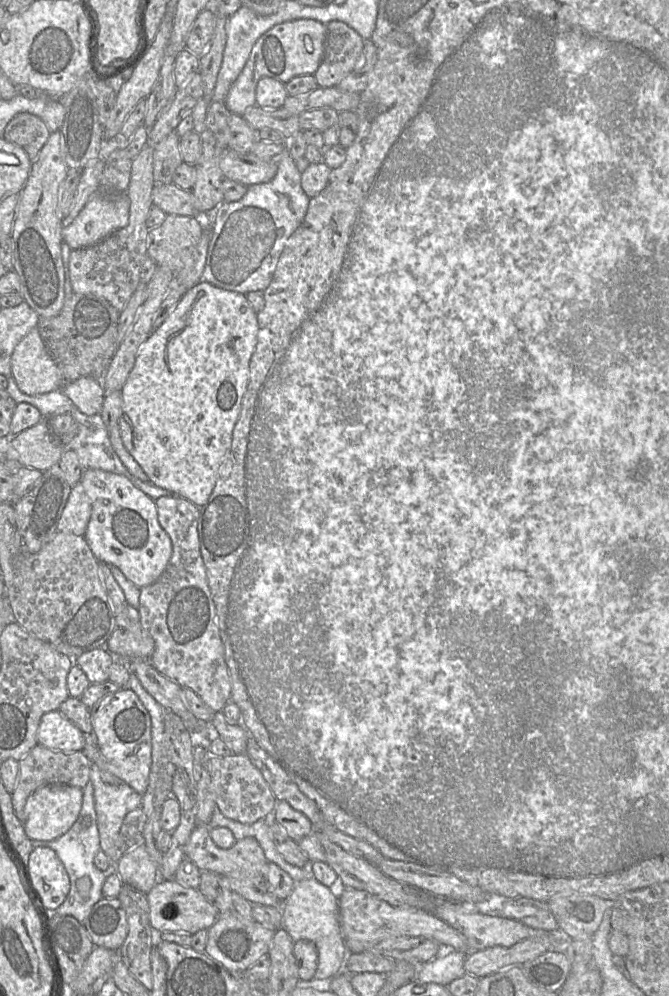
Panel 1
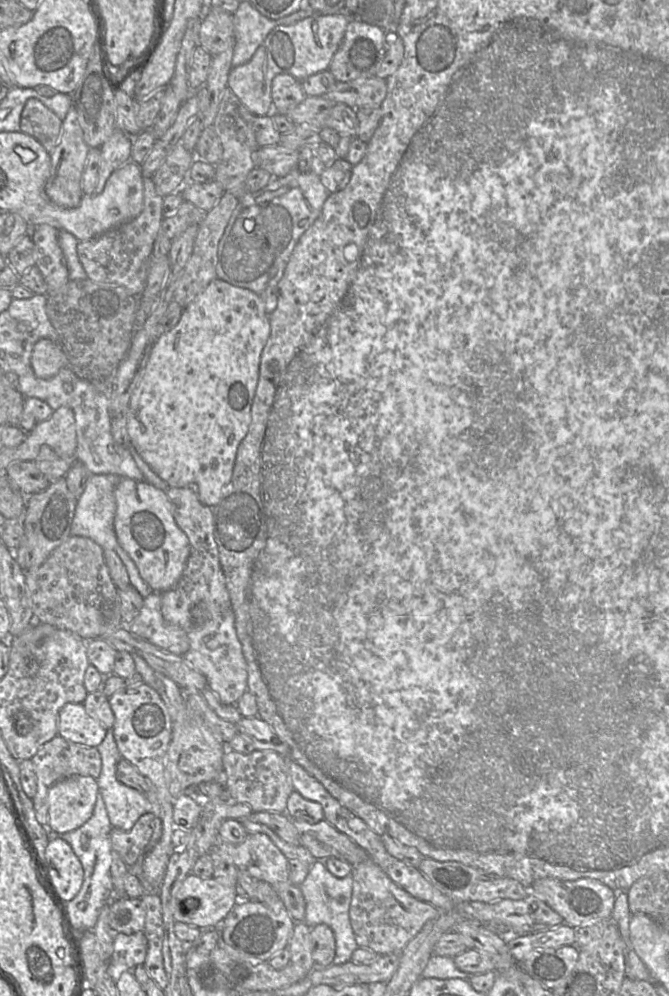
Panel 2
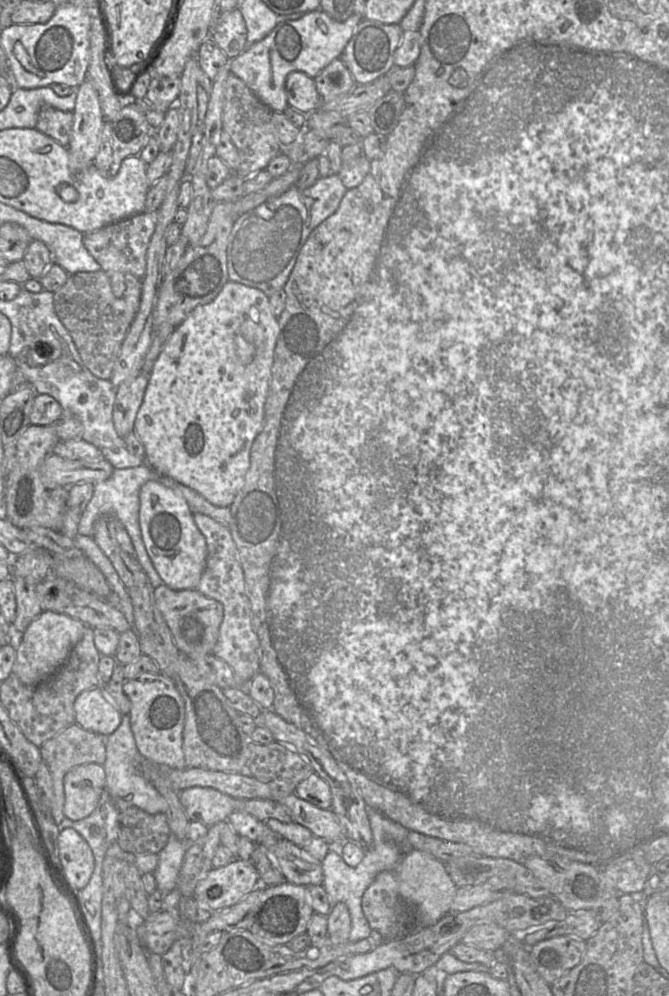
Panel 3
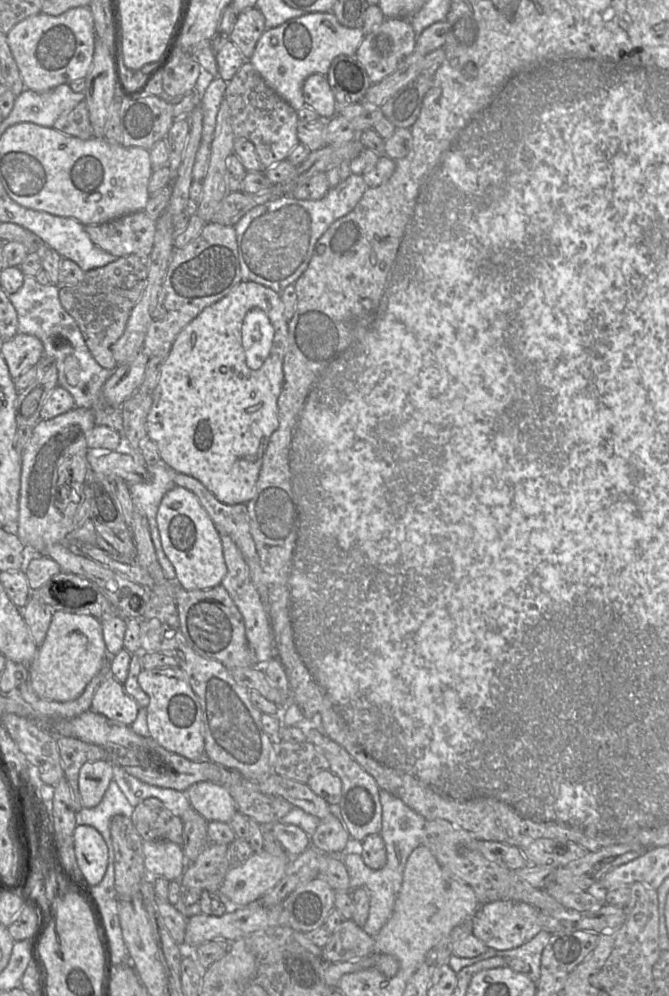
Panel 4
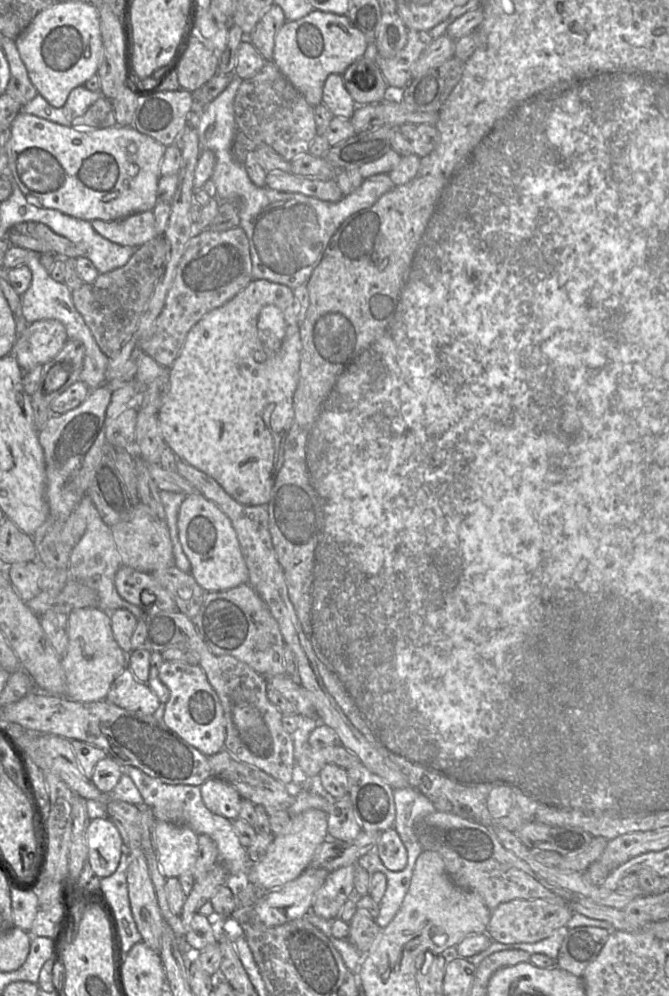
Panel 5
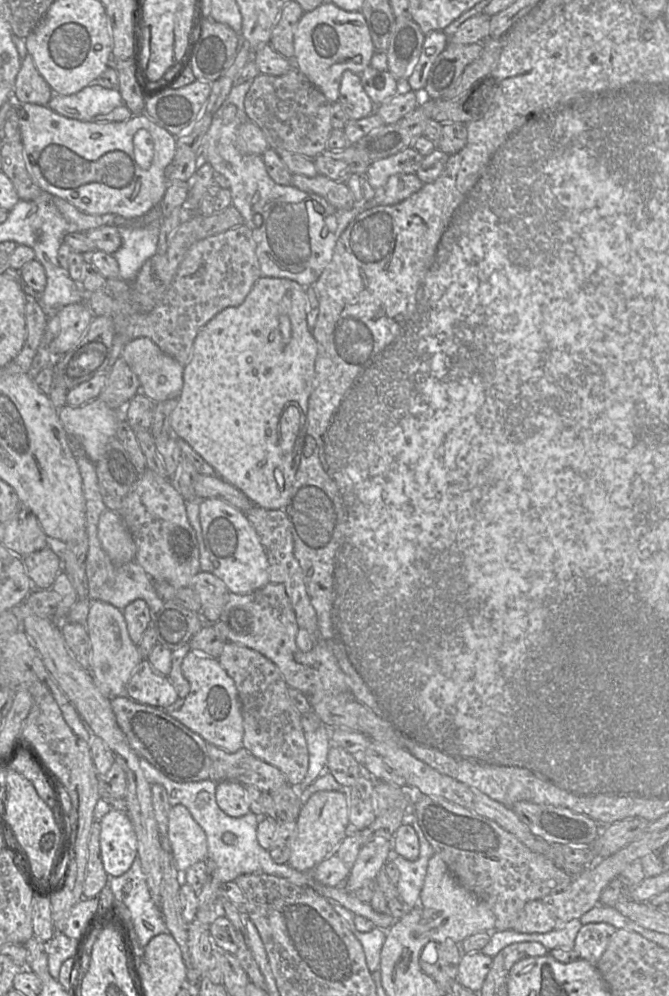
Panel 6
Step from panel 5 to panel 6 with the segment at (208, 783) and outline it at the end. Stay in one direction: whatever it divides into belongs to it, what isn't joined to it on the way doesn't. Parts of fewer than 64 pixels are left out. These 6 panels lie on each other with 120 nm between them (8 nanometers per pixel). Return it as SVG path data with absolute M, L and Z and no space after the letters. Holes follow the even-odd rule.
M218 782L214 796L219 808L231 817L244 816L250 812L246 787L239 782Z

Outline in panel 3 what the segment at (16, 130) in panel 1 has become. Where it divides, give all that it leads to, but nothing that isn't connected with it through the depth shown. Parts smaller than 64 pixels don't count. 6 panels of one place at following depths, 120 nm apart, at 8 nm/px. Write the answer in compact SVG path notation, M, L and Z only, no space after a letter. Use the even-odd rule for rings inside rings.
M44 106L40 109L38 121L35 126L37 130L66 147L69 143L72 127L72 112L60 111L49 106Z

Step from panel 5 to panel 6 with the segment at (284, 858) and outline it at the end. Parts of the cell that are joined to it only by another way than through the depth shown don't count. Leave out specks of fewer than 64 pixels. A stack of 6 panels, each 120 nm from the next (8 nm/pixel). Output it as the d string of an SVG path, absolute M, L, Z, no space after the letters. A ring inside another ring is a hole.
M345 791L317 792L299 811L294 841L287 864L298 872L310 872L326 859L349 834L350 826Z

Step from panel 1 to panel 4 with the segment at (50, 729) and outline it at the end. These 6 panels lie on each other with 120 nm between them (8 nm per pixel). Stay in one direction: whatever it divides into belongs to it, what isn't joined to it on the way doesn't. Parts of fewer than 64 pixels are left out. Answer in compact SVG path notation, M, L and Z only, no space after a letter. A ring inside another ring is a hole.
M111 676L97 687L89 710L130 725L139 709L137 702L125 692L123 684Z

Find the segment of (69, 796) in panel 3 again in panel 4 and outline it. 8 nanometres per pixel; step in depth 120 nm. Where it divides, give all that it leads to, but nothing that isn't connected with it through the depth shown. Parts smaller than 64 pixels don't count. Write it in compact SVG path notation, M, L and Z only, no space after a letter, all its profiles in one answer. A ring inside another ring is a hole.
M107 760L85 763L79 771L79 794L82 808L98 805L113 779L113 764Z

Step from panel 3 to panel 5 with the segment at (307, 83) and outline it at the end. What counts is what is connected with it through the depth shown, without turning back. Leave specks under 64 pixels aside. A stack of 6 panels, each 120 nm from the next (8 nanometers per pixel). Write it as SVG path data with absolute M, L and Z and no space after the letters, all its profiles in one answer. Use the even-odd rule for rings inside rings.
M330 74L323 86L322 104L334 117L350 119L357 105L346 90L341 74Z

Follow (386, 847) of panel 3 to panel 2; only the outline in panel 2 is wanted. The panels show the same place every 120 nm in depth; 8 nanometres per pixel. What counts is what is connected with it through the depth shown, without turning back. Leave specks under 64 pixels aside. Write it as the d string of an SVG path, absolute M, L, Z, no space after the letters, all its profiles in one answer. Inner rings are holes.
M318 860L311 866L306 878L300 884L300 889L306 902L305 915L302 921L311 928L318 924L328 925L334 932L336 944L332 964L348 962L358 947L349 917L353 890L352 872L343 878L338 878L326 868L323 861Z

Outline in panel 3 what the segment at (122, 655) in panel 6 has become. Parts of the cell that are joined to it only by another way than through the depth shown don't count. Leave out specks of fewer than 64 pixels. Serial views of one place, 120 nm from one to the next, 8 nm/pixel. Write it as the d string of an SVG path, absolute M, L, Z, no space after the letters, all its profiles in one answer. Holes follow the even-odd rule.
M45 611L22 634L17 645L13 673L26 685L36 685L52 675L80 641L86 625L64 614Z

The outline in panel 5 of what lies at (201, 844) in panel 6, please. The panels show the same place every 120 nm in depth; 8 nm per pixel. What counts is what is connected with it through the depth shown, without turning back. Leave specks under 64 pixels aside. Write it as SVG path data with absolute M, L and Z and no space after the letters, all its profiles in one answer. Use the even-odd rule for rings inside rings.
M156 821L154 850L161 874L165 878L179 878L195 865L197 834L186 826Z

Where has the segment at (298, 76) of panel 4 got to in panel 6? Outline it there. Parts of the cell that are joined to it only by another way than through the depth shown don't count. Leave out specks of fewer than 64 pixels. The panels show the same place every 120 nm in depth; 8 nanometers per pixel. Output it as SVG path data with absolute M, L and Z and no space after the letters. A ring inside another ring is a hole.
M325 1L311 12L305 12L294 31L294 66L304 74L331 103L339 99L345 71L360 74L370 66L375 53L370 31L363 14L345 11Z

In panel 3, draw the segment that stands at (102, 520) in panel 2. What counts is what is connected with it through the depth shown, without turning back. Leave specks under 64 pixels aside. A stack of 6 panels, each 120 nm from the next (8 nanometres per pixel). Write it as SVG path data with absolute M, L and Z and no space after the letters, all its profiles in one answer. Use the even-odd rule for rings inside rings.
M148 464L140 465L137 468L115 469L108 479L94 484L92 498L83 511L78 525L79 535L93 537L94 524L99 518L117 517L125 526L133 544L134 555L155 589L163 585L163 581L155 570L142 541L139 527L139 493L146 482L150 480L156 481L157 478L158 472Z

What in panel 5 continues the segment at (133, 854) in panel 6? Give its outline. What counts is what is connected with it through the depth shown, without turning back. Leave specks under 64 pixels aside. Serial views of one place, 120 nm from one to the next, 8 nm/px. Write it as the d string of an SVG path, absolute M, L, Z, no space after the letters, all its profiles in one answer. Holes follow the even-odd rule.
M108 817L90 820L86 828L87 864L100 879L111 876L123 854L121 836Z

